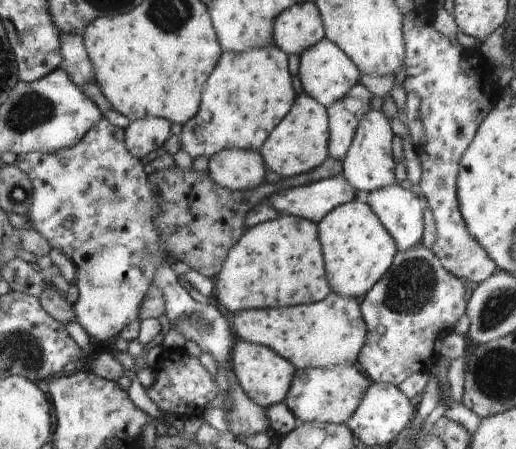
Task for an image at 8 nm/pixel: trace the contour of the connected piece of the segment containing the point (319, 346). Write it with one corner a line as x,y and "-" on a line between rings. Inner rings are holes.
333,292
314,304
253,308
228,317
234,336
273,350
301,371
305,371
305,368
355,364
367,335
357,300

